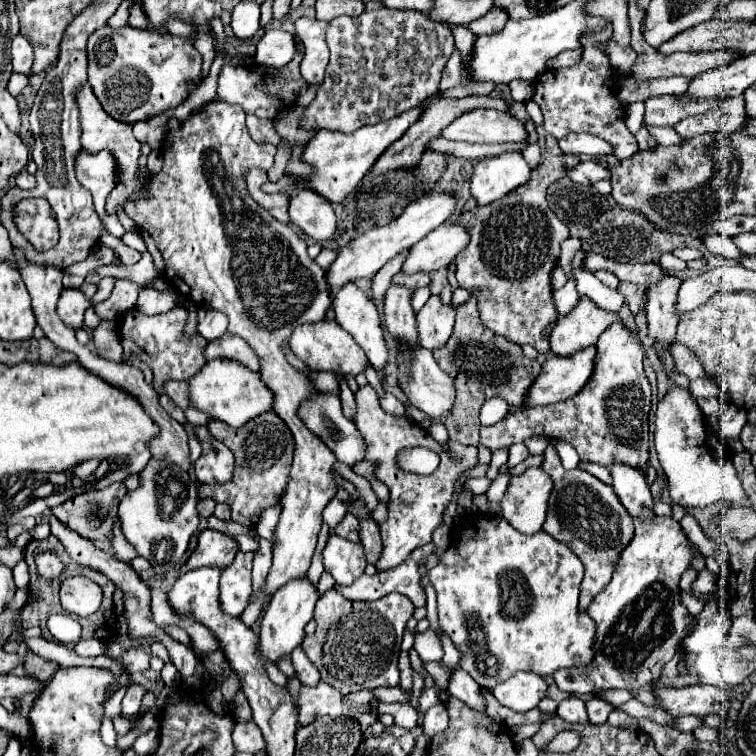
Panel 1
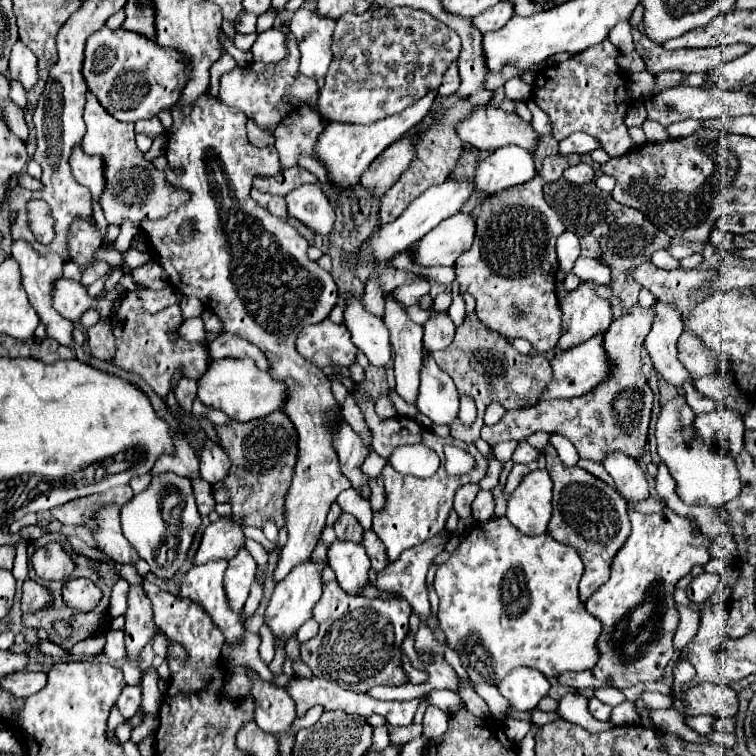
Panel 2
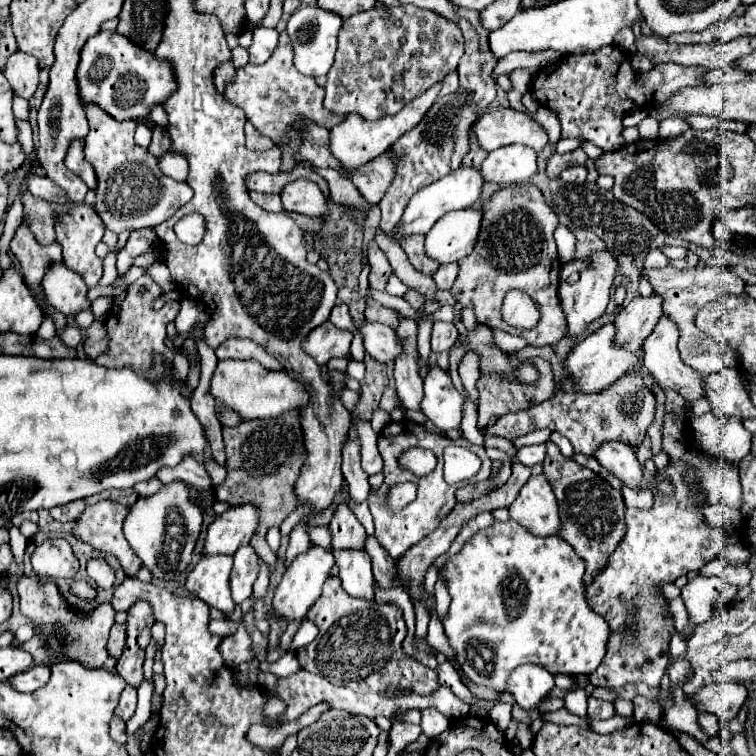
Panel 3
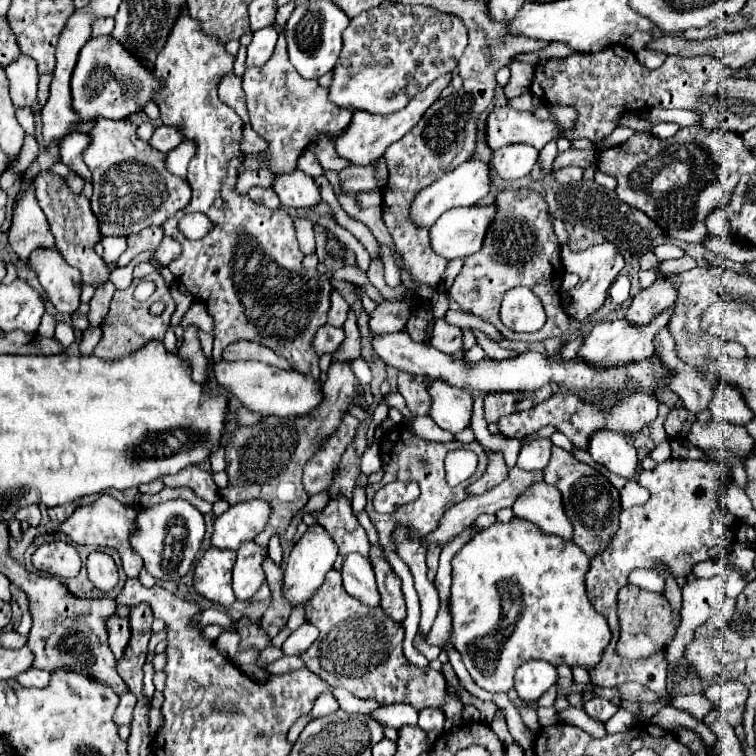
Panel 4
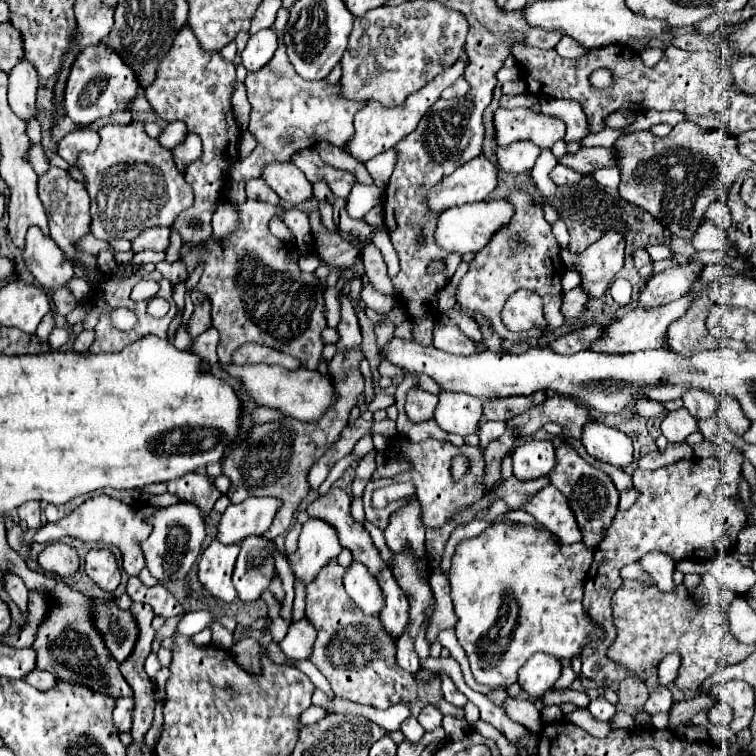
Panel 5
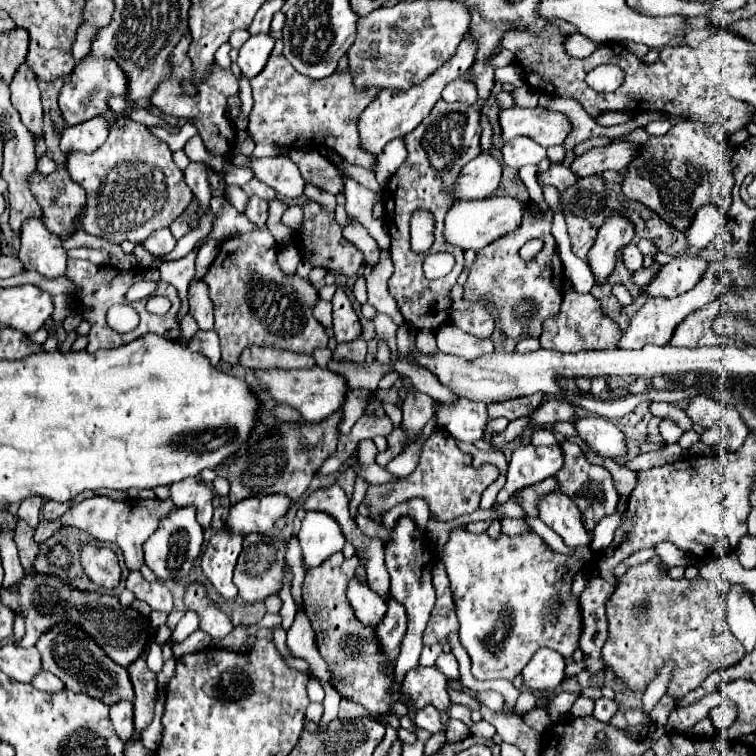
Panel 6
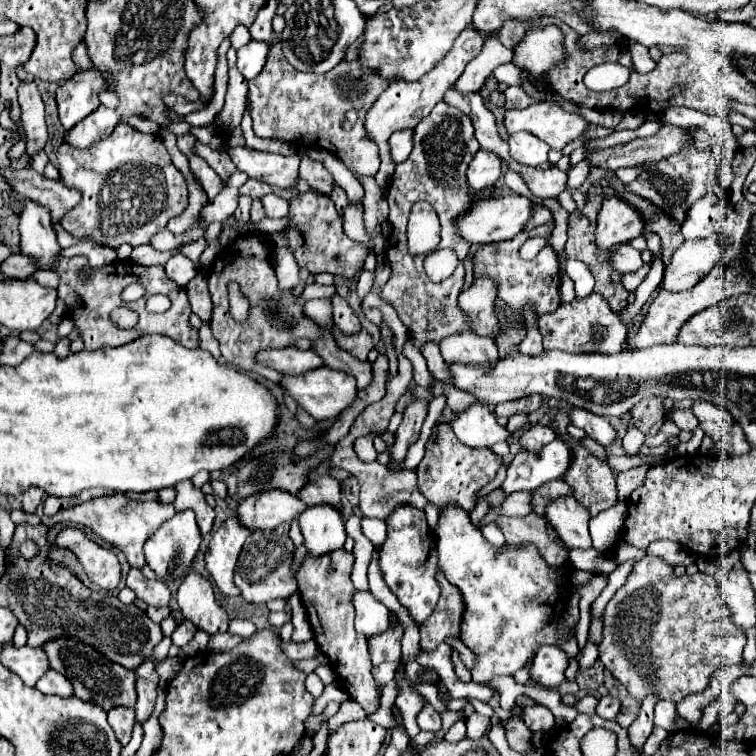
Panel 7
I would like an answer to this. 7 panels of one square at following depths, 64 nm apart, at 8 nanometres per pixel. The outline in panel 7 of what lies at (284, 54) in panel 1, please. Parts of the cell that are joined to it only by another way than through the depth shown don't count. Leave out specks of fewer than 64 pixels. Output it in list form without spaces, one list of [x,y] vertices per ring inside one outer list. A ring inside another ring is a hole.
[[[256,40],[248,42],[246,46],[242,46],[238,50],[238,70],[246,80],[252,80],[260,74],[260,70],[264,68],[266,62],[266,54],[268,54],[268,46],[260,44]]]

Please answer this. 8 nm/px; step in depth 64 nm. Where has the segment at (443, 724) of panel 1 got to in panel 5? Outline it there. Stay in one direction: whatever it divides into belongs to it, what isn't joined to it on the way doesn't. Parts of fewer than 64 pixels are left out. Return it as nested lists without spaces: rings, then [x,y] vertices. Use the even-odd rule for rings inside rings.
[[[428,704],[428,706],[422,708],[422,712],[418,716],[418,722],[422,724],[424,730],[436,730],[436,728],[442,726],[442,714],[440,714],[440,710],[436,706]]]

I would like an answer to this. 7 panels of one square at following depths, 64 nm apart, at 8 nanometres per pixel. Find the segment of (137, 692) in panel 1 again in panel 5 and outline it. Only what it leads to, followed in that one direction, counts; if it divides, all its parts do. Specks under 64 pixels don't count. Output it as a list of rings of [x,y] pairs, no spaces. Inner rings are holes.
[[[132,698],[116,700],[114,724],[116,724],[118,732],[130,732],[130,728],[132,728],[132,708],[134,708],[134,700]]]

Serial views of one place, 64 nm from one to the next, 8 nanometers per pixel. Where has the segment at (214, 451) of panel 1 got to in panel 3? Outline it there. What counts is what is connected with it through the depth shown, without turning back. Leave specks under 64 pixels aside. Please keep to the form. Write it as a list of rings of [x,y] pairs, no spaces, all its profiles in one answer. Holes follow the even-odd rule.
[[[212,458],[206,462],[206,468],[208,468],[208,474],[212,476],[212,484],[214,486],[218,486],[218,484],[222,484],[226,480],[226,468],[216,466],[216,462]]]

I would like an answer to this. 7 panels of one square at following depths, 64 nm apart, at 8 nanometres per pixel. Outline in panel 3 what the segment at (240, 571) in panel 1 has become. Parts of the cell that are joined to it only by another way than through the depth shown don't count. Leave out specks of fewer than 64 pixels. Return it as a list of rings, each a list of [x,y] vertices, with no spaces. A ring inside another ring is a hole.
[[[240,546],[238,552],[234,554],[234,568],[230,574],[230,590],[232,590],[232,600],[236,604],[242,604],[246,598],[252,596],[252,586],[258,578],[258,554],[256,550],[248,546]]]

